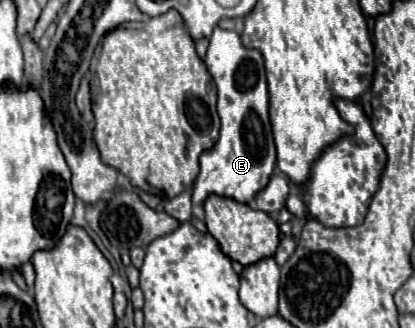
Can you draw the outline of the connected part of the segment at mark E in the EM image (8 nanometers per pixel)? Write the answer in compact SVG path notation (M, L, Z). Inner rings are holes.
M215 27L209 39L205 65L217 85L221 133L217 143L199 157L201 171L193 185L193 203L203 205L211 193L249 203L257 191L267 185L275 169L275 143L269 123L269 95L263 55L257 49L247 49L241 43L239 33Z

